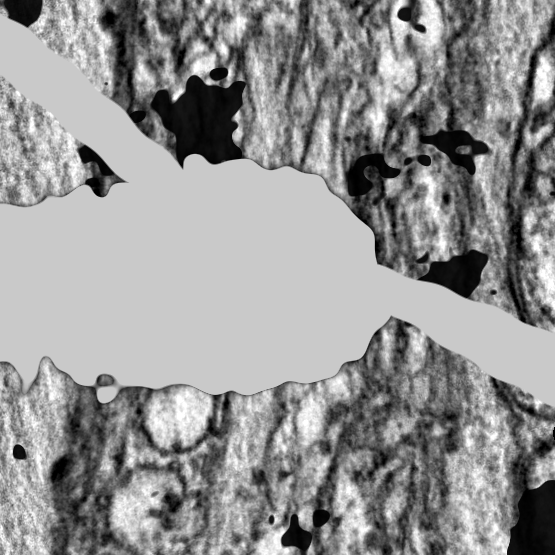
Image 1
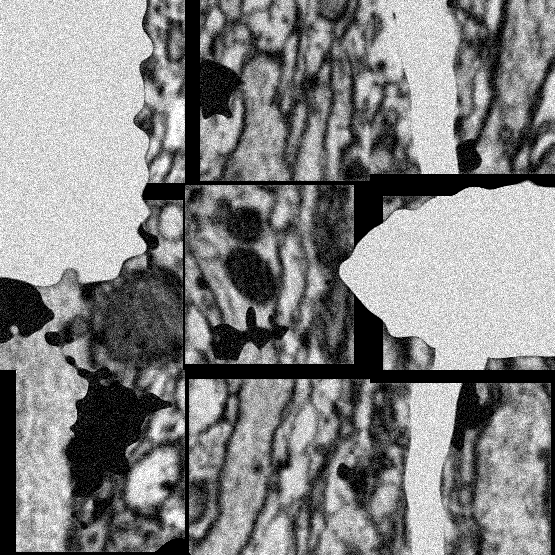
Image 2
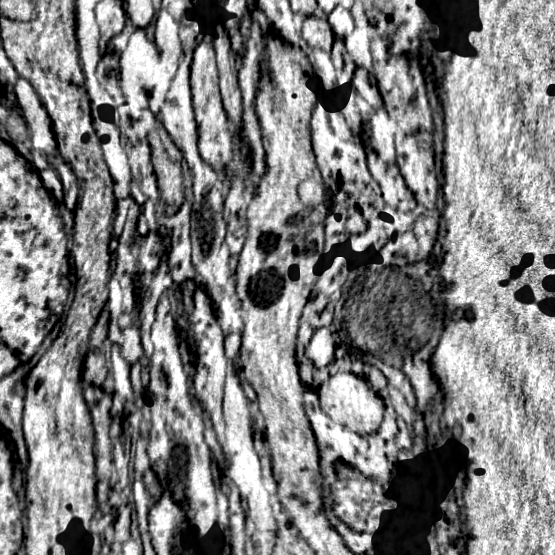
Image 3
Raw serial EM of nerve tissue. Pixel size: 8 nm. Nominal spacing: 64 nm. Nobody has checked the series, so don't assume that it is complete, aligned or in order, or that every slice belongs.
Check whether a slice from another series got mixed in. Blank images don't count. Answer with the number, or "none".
none

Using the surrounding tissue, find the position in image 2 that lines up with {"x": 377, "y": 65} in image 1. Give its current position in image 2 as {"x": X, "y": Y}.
{"x": 357, "y": 85}

